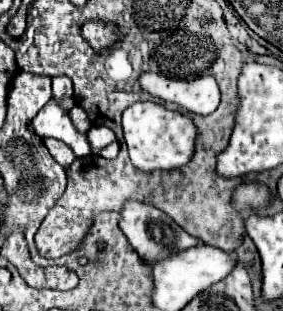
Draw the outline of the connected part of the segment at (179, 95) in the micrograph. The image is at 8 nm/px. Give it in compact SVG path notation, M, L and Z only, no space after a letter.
M145 71L139 75L139 85L143 93L167 103L175 103L191 113L213 113L221 99L219 85L211 75L181 81L169 79L163 73Z

